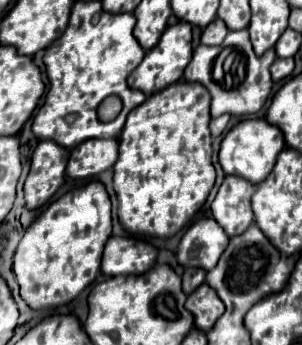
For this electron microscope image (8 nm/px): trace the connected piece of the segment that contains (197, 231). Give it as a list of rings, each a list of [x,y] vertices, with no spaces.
[[[198,219],[180,239],[176,259],[182,267],[200,267],[210,271],[226,247],[228,235],[224,229],[214,219]]]

